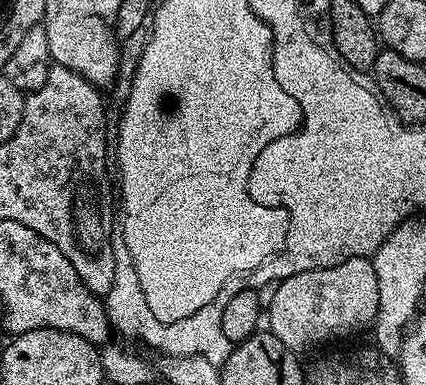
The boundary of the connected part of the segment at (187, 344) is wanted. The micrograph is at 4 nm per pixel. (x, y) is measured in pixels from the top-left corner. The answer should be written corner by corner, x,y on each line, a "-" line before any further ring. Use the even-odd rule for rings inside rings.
119,235
111,241
111,252
115,261
115,279
107,294
107,312
109,322
114,330
126,333
129,337
142,337
153,349
162,349
165,355
185,357
185,349
193,349
193,329
197,325
189,325
185,317
175,323
159,323
155,315
147,307
147,299
143,299
143,291
139,287
139,275
135,275
135,267
131,263
131,255
127,251
127,243

